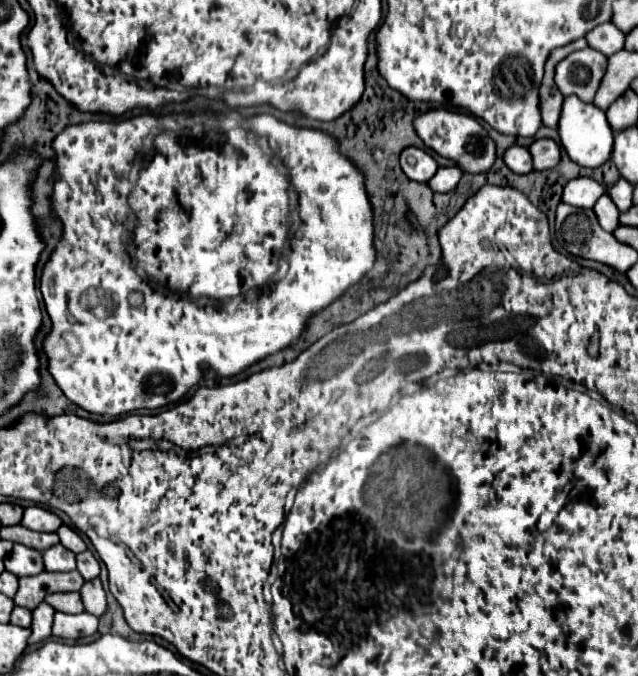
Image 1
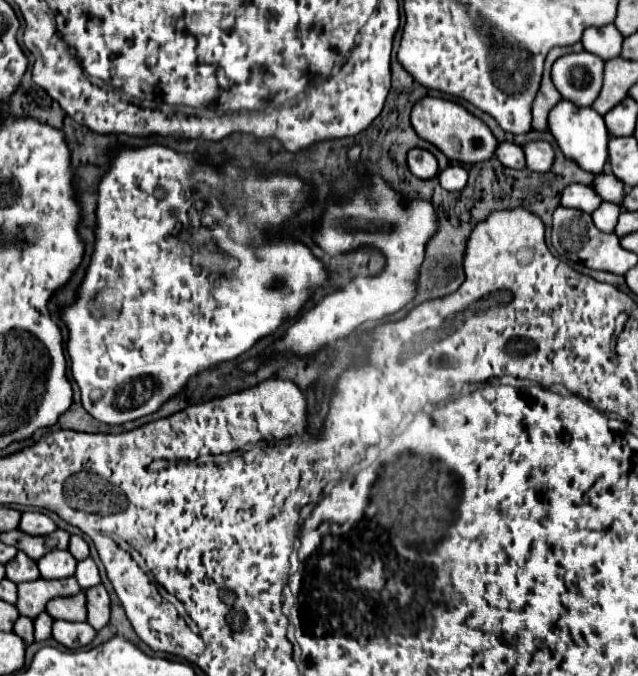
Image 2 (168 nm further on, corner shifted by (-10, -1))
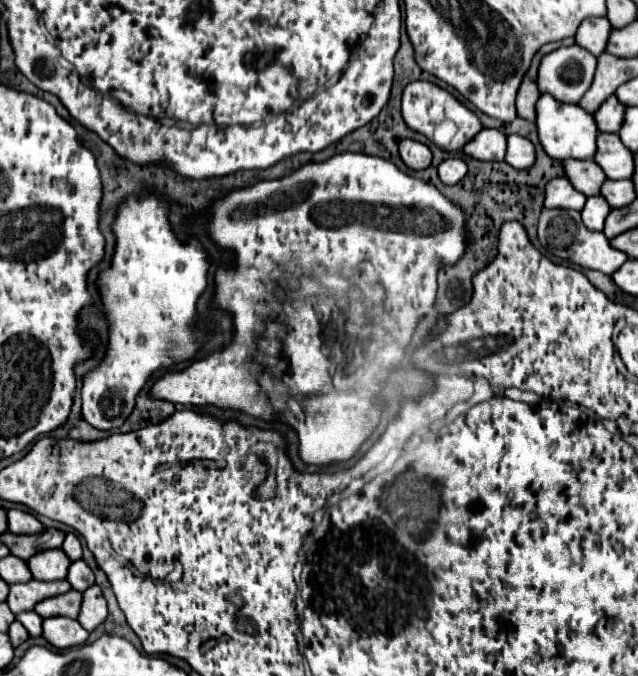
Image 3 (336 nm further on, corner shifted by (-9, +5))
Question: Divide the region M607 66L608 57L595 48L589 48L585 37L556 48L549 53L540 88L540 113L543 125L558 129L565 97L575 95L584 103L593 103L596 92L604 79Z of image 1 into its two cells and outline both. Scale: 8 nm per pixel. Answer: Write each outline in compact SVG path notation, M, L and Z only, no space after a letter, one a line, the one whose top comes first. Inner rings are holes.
M583 37L570 44L556 48L553 52L549 53L540 88L540 113L541 121L544 126L558 129L561 108L565 99L562 92L556 87L554 81L557 64L559 64L562 59L566 58L568 54L571 54L571 52L582 50L587 47L588 42L585 37Z
M595 48L571 52L555 68L556 87L564 97L575 95L584 103L593 103L607 66L608 57Z

